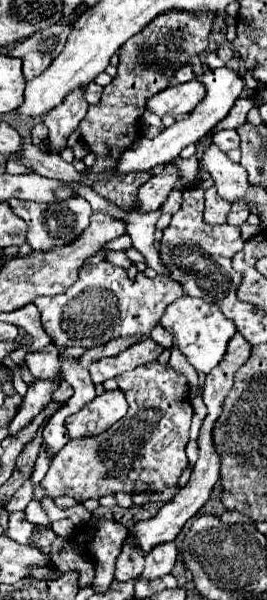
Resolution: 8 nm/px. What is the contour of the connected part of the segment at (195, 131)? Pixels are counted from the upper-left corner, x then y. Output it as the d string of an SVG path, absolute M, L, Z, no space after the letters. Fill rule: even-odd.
M217 68L217 70L205 70L201 76L201 82L207 86L207 96L205 100L183 120L175 122L171 128L165 128L157 138L149 140L149 138L139 138L131 148L127 148L117 164L117 170L111 174L127 174L127 172L141 172L141 170L151 170L157 164L167 164L171 160L175 160L181 150L189 144L195 144L199 138L203 138L205 134L209 134L215 124L219 124L231 110L233 102L243 94L243 78L239 74L235 74L229 68Z

